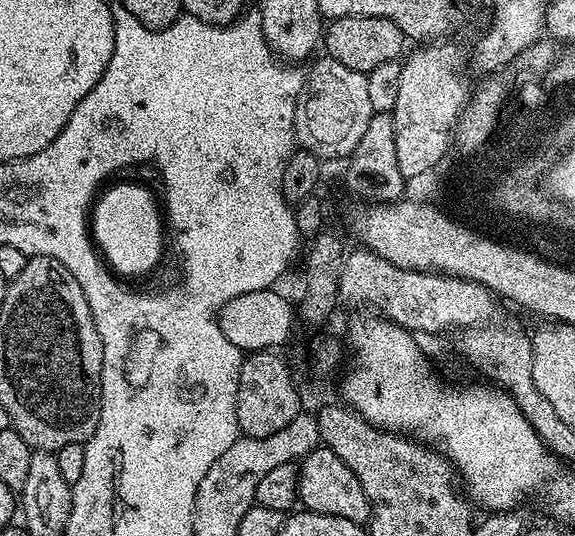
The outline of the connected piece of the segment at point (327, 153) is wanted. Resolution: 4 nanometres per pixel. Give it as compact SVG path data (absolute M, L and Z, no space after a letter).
M320 57L303 78L303 90L295 108L295 139L298 148L308 149L320 162L342 162L361 143L361 135L365 135L375 108L369 103L366 73L353 71L353 67L345 67L345 63L337 63L332 57Z

